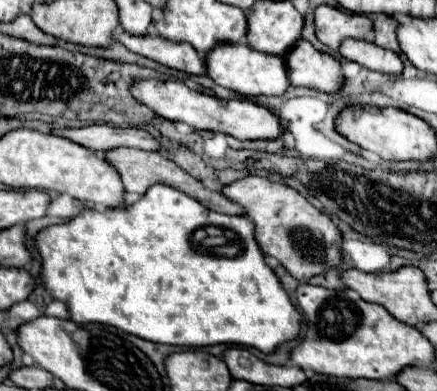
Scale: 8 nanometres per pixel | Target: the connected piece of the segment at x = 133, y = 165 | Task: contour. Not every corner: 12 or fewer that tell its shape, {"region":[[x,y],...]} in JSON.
{"region":[[107,151],[125,191],[163,183],[211,211],[235,215],[235,203],[157,151]]}

